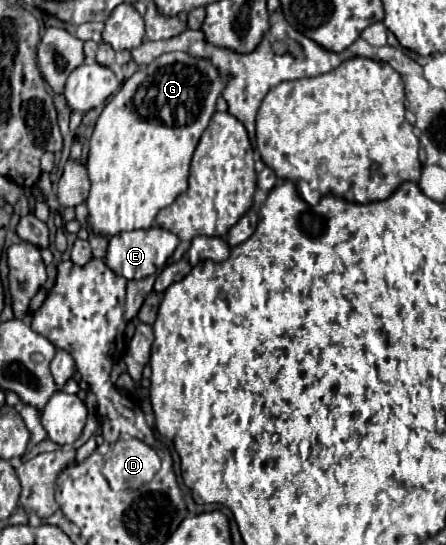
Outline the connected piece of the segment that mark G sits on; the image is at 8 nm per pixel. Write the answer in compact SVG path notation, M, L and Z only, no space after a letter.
M172 52L156 58L148 66L142 66L122 84L122 90L110 98L90 138L90 154L86 162L92 182L86 200L90 212L88 224L96 236L116 236L130 228L150 228L154 226L158 212L170 206L176 196L186 192L192 154L214 114L216 98L222 88L224 80L208 60L192 58L184 52Z

